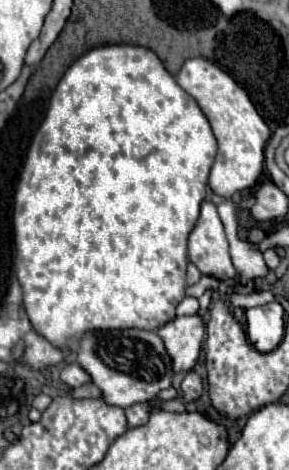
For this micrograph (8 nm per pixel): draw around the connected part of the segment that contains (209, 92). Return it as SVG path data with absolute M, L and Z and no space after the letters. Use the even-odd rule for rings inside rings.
M203 57L187 59L177 75L177 83L197 101L207 121L211 123L213 135L217 137L219 149L209 173L209 187L213 189L213 193L229 199L233 193L253 187L263 169L263 151L271 131L259 117L247 93L225 71Z

